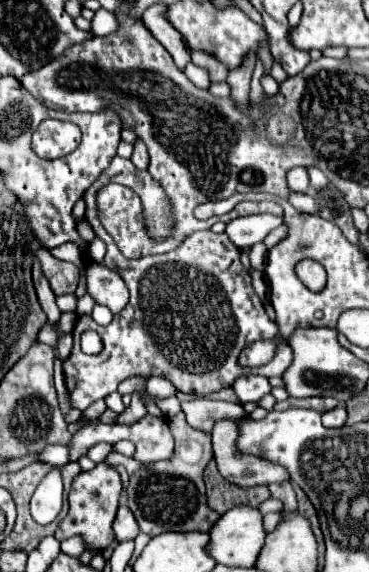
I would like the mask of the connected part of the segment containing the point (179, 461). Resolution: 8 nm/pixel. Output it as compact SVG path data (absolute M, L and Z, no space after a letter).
M176 414L168 420L170 432L176 440L176 450L172 458L140 464L134 458L128 458L120 452L112 452L106 462L112 466L124 466L130 474L128 492L128 506L136 516L140 530L148 536L158 536L164 532L186 532L188 528L196 528L196 512L206 512L206 488L204 488L204 468L212 458L212 442L210 434L188 426L184 414Z

